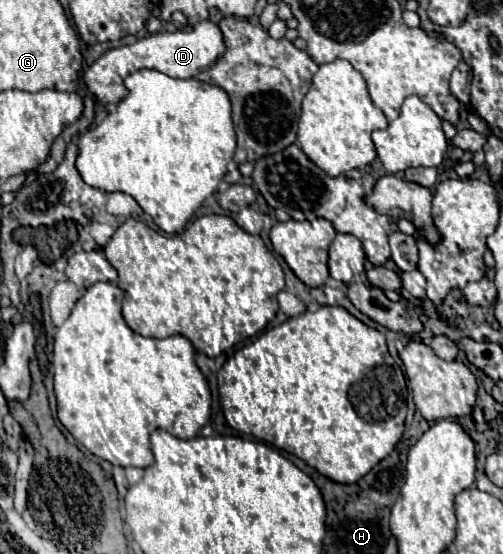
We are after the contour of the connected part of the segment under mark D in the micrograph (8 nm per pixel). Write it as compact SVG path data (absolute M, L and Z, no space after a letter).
M204 20L198 22L190 32L182 32L182 30L156 32L138 40L132 46L120 46L108 50L84 72L84 82L100 104L118 104L126 96L124 78L136 70L154 68L172 78L196 78L202 70L212 66L224 52L226 46L224 46L222 30L218 30L216 22Z

